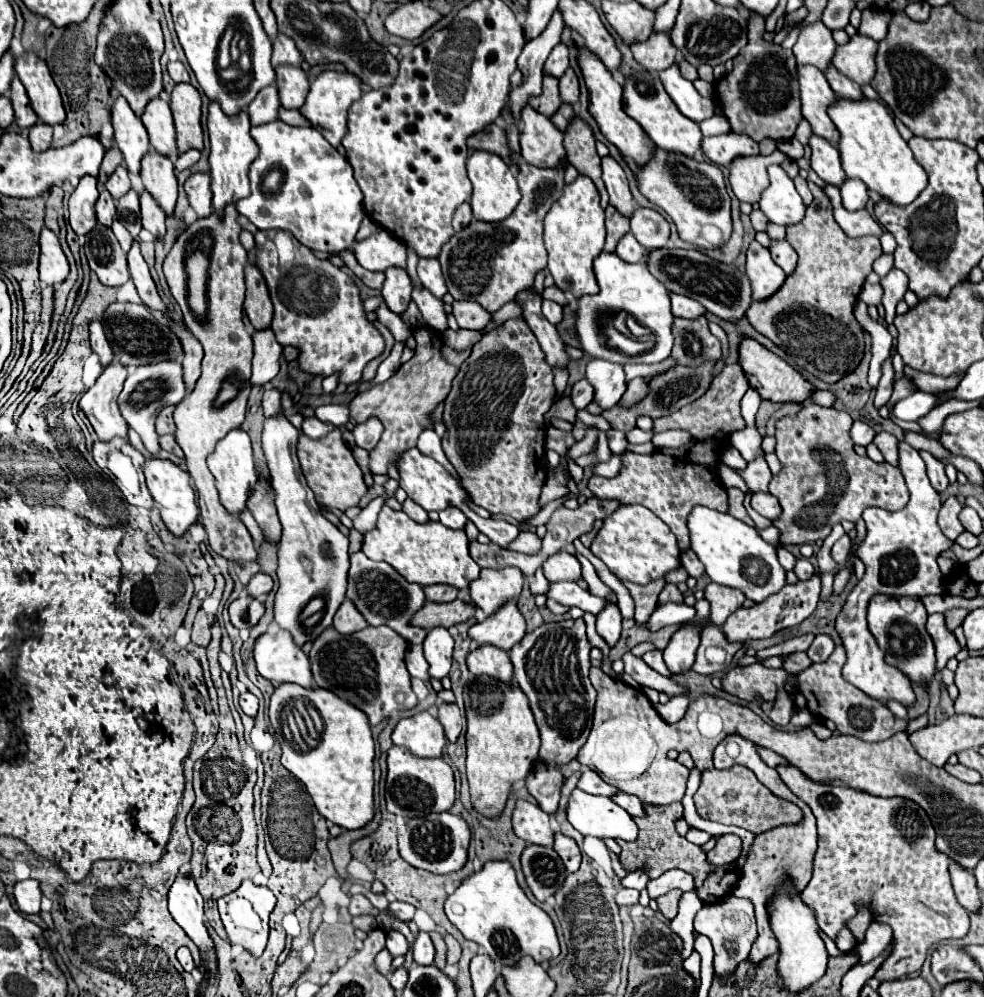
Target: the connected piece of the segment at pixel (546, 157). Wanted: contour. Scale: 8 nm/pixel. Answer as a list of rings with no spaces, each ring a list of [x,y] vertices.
[[[524,107],[522,111],[522,133],[520,133],[520,153],[524,161],[534,167],[564,167],[564,133],[554,127],[554,123],[534,111]]]

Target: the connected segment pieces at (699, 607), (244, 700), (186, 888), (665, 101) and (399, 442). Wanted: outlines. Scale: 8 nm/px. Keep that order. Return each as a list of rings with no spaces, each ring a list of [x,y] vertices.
[[[706,599],[696,601],[696,619],[692,623],[680,625],[680,629],[670,637],[664,649],[664,661],[674,673],[686,673],[694,665],[694,655],[700,645],[700,631],[710,621],[710,603]]]
[[[244,691],[240,695],[240,707],[242,707],[242,711],[248,717],[256,717],[256,713],[258,713],[258,699],[256,699],[256,695],[252,695],[250,691]]]
[[[190,877],[174,881],[168,893],[168,909],[174,921],[186,931],[186,935],[198,945],[200,949],[200,981],[212,979],[216,973],[216,953],[214,941],[208,935],[208,927],[204,923],[202,911],[202,895],[198,893],[194,881]]]
[[[638,71],[626,77],[624,81],[624,111],[644,129],[644,133],[662,149],[666,151],[680,151],[688,157],[696,157],[700,151],[702,131],[700,125],[692,119],[680,115],[676,103],[672,103],[670,95],[666,93],[660,77],[650,71]]]
[[[420,325],[414,329],[416,339],[416,353],[414,359],[404,363],[388,381],[372,385],[364,393],[356,395],[350,401],[350,415],[354,421],[364,423],[370,417],[376,417],[384,425],[384,433],[380,443],[374,451],[370,451],[370,471],[378,475],[388,473],[388,465],[396,463],[400,455],[412,447],[416,447],[416,441],[424,429],[432,429],[430,415],[434,409],[448,397],[448,391],[452,387],[452,379],[458,373],[458,367],[450,365],[442,357],[442,335],[434,333],[432,329]]]

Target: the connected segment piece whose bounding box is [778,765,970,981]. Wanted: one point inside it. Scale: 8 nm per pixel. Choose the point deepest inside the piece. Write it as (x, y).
(879, 852)

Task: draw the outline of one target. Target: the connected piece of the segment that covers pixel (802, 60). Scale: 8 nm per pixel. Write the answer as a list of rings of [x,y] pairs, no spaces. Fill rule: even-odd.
[[[822,21],[802,27],[798,41],[792,47],[798,65],[814,65],[820,71],[824,71],[832,61],[834,49],[836,41],[832,39],[832,31]]]

